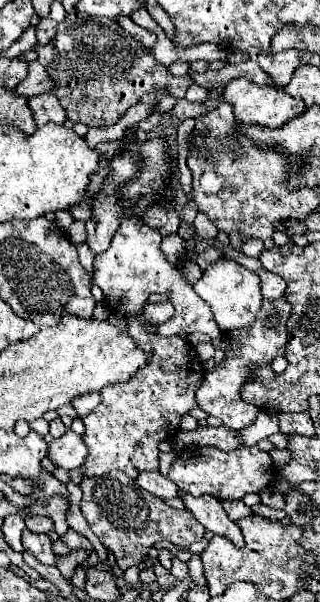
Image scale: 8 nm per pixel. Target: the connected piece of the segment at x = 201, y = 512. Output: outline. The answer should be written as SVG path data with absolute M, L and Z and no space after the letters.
M181 492L181 498L187 506L187 510L191 512L191 516L209 532L217 534L217 536L225 536L233 542L235 548L243 548L243 534L237 528L237 524L233 520L227 518L225 510L221 508L221 502L209 494L201 496L201 498L193 498L191 494Z

